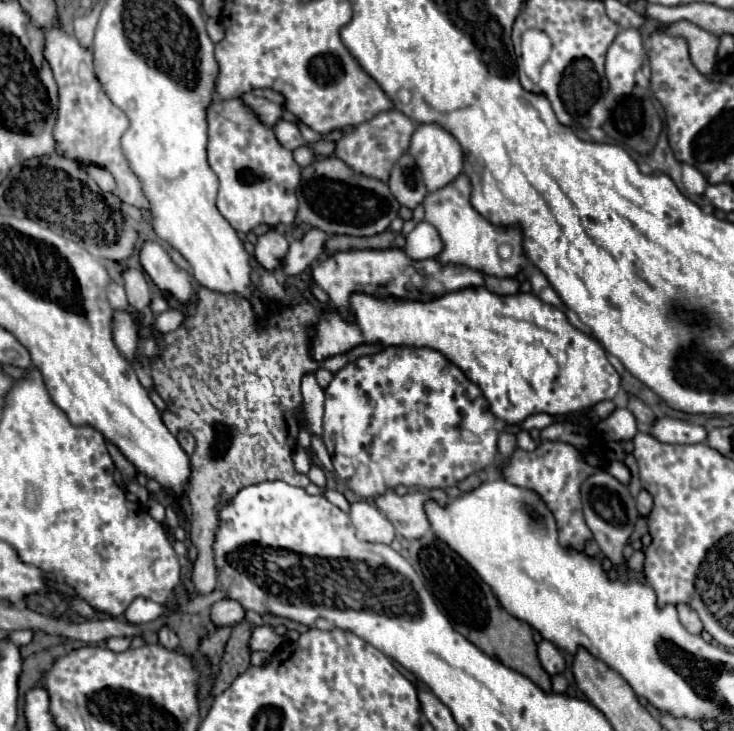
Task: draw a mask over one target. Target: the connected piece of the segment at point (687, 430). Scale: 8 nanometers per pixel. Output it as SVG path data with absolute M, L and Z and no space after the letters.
M669 416L655 418L655 422L649 426L647 432L661 442L677 442L677 444L697 444L697 442L705 442L707 438L703 426L687 424L683 420Z

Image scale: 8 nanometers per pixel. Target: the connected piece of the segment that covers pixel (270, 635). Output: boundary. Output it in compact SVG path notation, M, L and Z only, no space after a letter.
M265 624L265 626L259 626L253 630L249 646L251 646L251 650L265 650L265 652L273 654L281 646L281 642L283 642L283 638L275 632L275 628Z

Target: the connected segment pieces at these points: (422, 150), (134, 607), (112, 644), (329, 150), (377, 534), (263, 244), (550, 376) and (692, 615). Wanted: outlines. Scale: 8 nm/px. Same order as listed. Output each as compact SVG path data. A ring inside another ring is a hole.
M419 124L411 136L409 152L413 152L429 192L443 188L463 172L461 144L439 124Z
M135 598L127 610L125 610L125 618L133 624L143 624L143 622L151 622L155 620L157 616L161 616L165 612L165 606L163 604L157 604L157 602L151 602L151 600L145 600L145 598Z
M119 636L119 638L109 638L107 640L107 648L113 650L113 652L123 652L131 646L131 636Z
M319 140L315 144L309 144L317 156L331 156L335 152L335 142L327 142L327 140Z
M355 502L351 504L351 522L357 530L357 538L365 542L379 542L379 544L391 544L395 538L393 524L381 516L379 508L373 502Z
M269 230L267 234L259 236L257 244L255 244L255 260L263 270L277 270L283 266L285 254L289 250L289 242L285 240L283 234L279 234L277 230Z
M485 286L465 288L459 292L445 294L431 302L403 302L393 298L375 298L367 294L351 296L351 310L355 320L345 322L335 310L321 314L321 324L317 324L317 336L311 340L311 356L315 360L325 360L335 354L343 354L357 344L373 344L381 342L387 346L415 346L415 348L431 348L441 352L449 362L473 380L485 398L491 404L493 414L507 424L519 424L531 414L547 412L547 414L571 414L599 404L601 400L615 398L619 392L619 374L607 362L605 350L601 344L575 330L563 312L557 308L543 304L535 294L509 294L497 296L489 292Z
M677 604L677 612L679 612L679 620L681 620L681 624L683 624L689 632L693 632L693 634L701 634L703 624L701 624L697 612L695 612L689 604Z

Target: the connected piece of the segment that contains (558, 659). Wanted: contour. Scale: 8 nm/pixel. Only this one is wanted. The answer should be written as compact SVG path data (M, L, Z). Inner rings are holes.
M543 640L539 644L539 660L541 660L541 666L545 668L545 672L549 676L557 676L557 674L563 674L565 670L565 658L563 654L547 640Z

